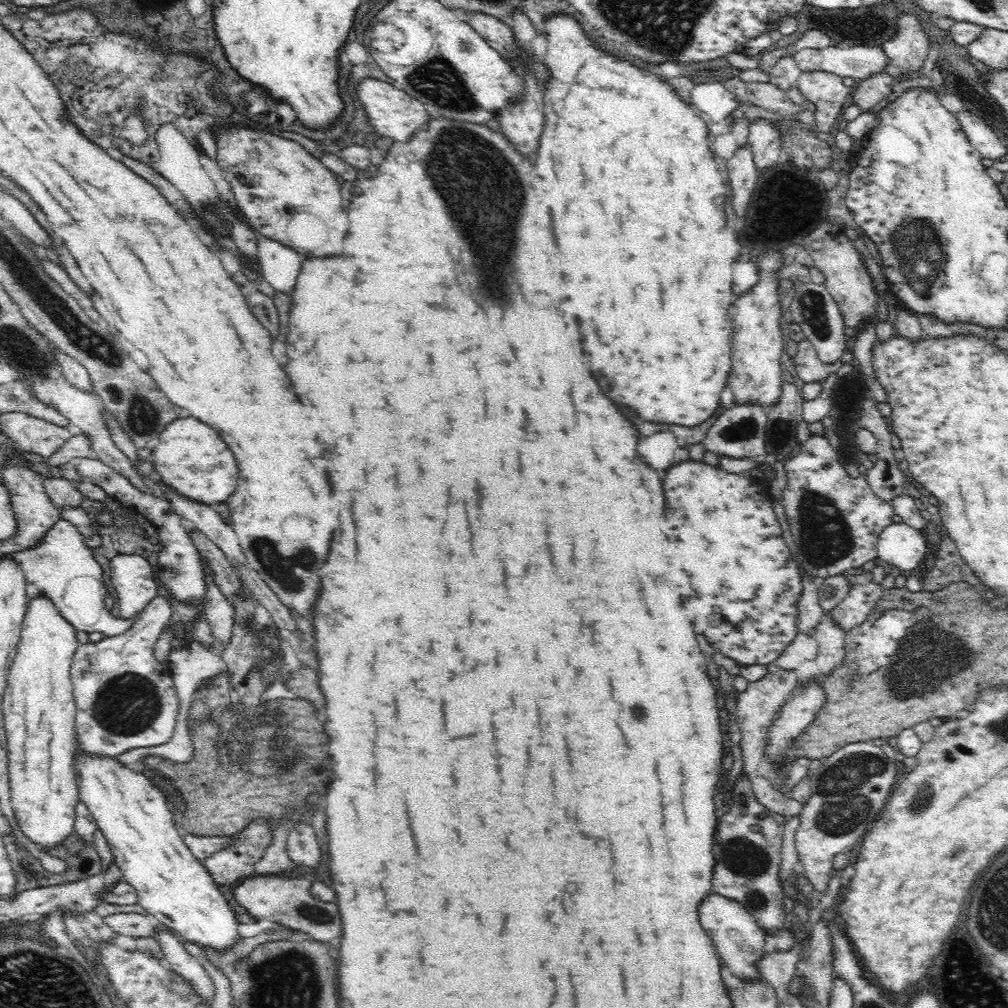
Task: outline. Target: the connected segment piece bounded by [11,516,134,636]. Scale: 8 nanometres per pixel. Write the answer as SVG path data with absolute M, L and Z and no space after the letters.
M60 516L60 518L50 527L42 542L36 546L16 551L11 554L12 558L16 559L22 572L25 576L25 589L26 595L38 596L38 594L46 594L48 598L54 604L54 607L58 609L58 612L74 626L77 631L84 632L100 632L104 636L112 636L120 634L124 629L130 628L134 619L132 617L120 617L116 618L110 613L106 607L106 596L108 596L108 590L102 579L102 569L96 560L92 549L88 548L81 539L81 536L77 533L75 525L68 519Z

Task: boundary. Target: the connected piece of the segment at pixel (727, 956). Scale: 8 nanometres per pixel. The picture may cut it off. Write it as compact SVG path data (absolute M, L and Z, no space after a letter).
M710 893L697 906L697 919L707 937L712 941L720 968L728 970L732 976L745 981L759 982L761 974L757 968L759 958L765 953L766 931L758 926L752 914L742 903Z

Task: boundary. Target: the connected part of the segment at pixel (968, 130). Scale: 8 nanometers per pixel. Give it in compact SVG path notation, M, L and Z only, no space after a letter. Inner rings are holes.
M970 111L956 112L958 126L962 130L967 142L978 151L983 159L1001 160L1007 154L1006 144L996 131L992 129L980 116Z

